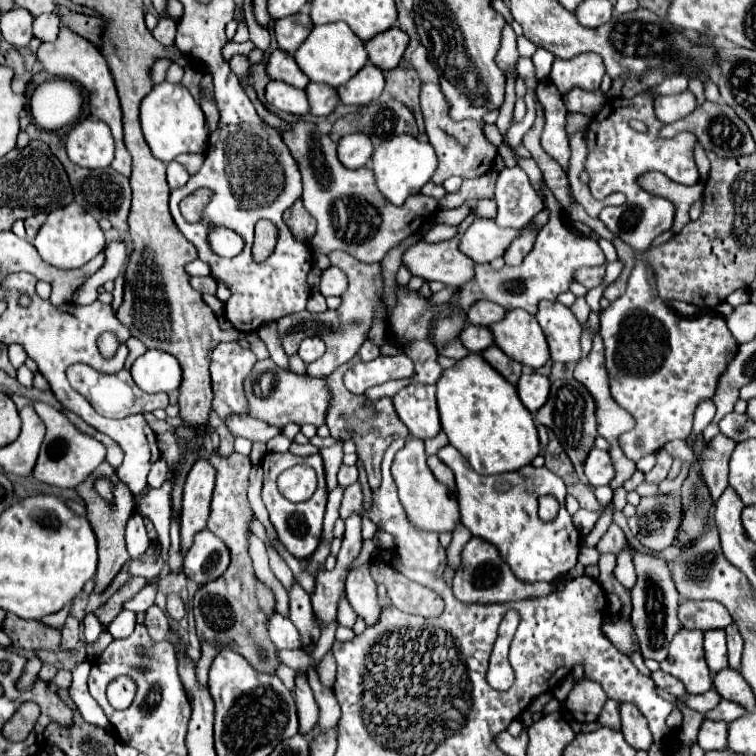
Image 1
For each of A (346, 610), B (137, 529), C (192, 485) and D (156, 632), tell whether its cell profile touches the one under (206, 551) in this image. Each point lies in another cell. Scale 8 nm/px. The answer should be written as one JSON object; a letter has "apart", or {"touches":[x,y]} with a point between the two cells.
{"A":"apart","B":"apart","C":{"touches":[192,541]},"D":"apart"}

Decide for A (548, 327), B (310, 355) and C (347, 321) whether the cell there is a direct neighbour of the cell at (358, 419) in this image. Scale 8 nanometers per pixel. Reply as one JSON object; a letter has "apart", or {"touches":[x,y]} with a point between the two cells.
{"A":"apart","B":"apart","C":{"touches":[349,361]}}

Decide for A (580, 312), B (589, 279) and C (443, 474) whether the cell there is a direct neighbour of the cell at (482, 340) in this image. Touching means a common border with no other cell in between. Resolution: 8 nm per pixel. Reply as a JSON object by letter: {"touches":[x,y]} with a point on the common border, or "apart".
{"A":"apart","B":"apart","C":"apart"}

